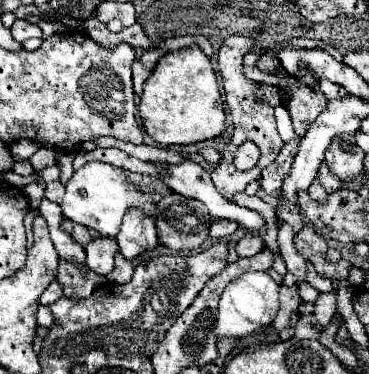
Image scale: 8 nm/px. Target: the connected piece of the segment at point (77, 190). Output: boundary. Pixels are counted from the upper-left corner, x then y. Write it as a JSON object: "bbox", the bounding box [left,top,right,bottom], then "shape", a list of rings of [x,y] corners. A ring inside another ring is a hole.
{"bbox":[61,162,155,238],"shape":[[[87,162],[83,168],[75,170],[73,176],[67,182],[67,192],[65,198],[61,202],[63,214],[73,220],[73,222],[81,222],[87,228],[95,228],[99,230],[103,236],[115,238],[119,232],[119,224],[123,214],[127,212],[127,208],[131,206],[139,206],[143,208],[147,214],[155,216],[155,204],[151,202],[151,198],[147,198],[145,194],[137,192],[121,174],[119,168],[105,164],[105,162]]]}

